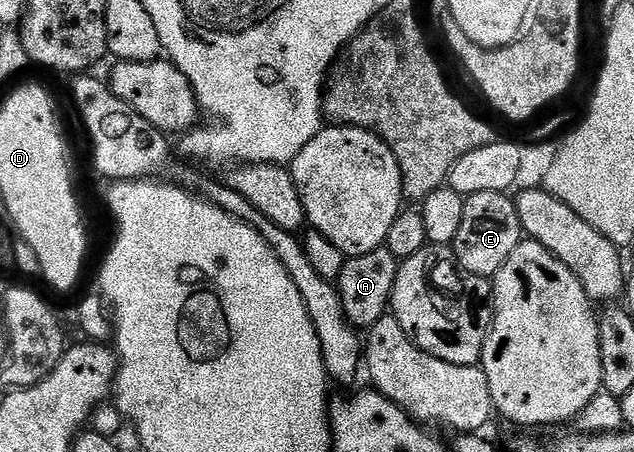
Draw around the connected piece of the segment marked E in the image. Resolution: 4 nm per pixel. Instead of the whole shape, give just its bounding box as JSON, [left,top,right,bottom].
[453,192,525,281]

